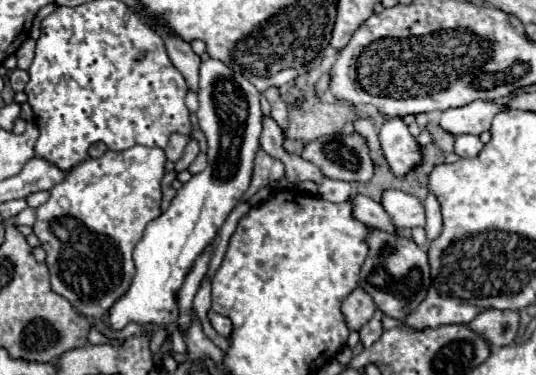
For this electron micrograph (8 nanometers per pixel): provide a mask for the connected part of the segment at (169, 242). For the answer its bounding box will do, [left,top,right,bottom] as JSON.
[106,59,262,353]

